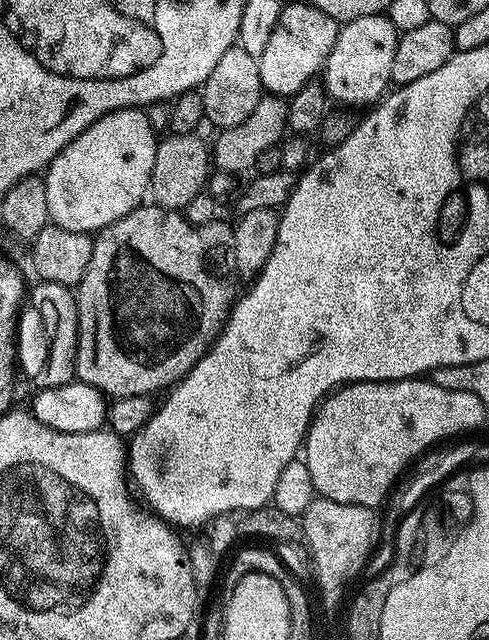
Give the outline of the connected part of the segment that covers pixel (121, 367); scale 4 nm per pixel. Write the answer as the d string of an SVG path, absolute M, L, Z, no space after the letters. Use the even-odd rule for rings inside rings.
M153 203L139 205L94 237L88 271L84 271L76 289L77 380L96 387L110 399L146 397L169 390L212 348L239 296L238 280L234 230L229 224L215 219L202 226L190 225L181 212L162 209Z

